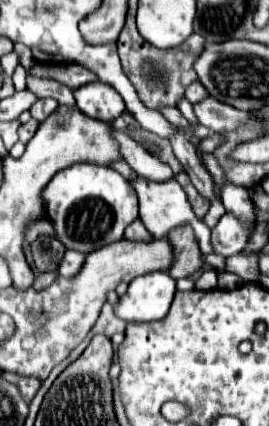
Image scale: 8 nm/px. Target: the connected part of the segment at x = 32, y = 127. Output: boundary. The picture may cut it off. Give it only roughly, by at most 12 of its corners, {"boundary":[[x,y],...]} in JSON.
{"boundary":[[31,118],[19,126],[19,142],[33,138],[39,122]]}

